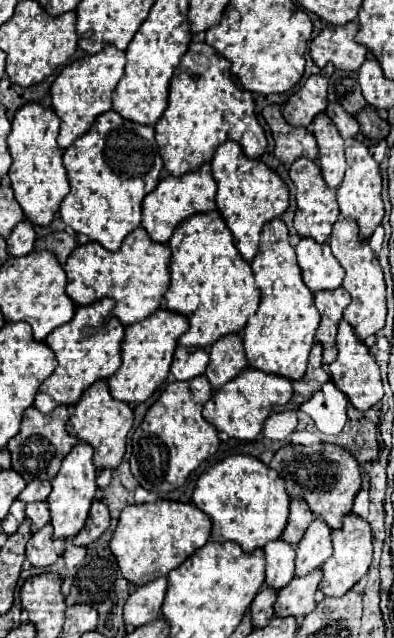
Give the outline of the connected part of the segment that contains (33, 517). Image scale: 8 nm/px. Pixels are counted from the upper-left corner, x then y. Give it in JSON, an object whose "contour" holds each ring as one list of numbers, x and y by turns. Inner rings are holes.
{"contour":[[44,501,38,503,28,503,26,505,26,517,32,521,32,531,42,529,50,521,50,511]]}

